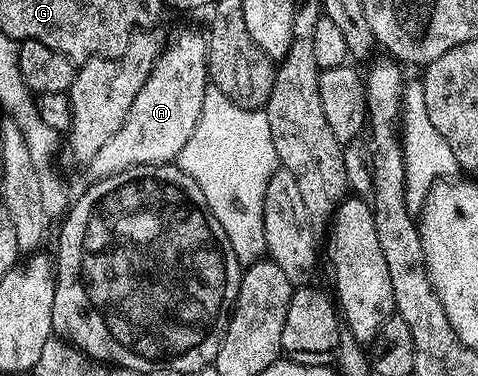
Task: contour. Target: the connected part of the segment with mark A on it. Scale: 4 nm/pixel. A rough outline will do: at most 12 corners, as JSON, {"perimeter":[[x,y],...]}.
{"perimeter":[[204,31],[168,37],[90,181],[172,164],[199,122]]}

